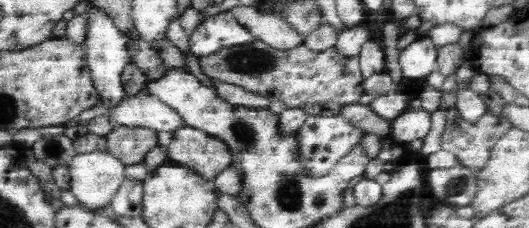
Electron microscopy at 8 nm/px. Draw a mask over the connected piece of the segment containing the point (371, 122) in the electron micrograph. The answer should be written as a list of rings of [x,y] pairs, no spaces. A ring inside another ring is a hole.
[[[358,103],[346,105],[342,107],[340,115],[365,134],[378,135],[381,139],[390,137],[391,121],[380,117],[370,106]]]

